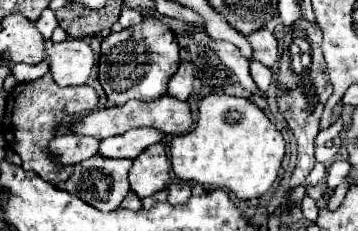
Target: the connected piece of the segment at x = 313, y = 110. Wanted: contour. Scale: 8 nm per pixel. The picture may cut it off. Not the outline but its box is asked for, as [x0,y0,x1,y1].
[277,20,333,212]

